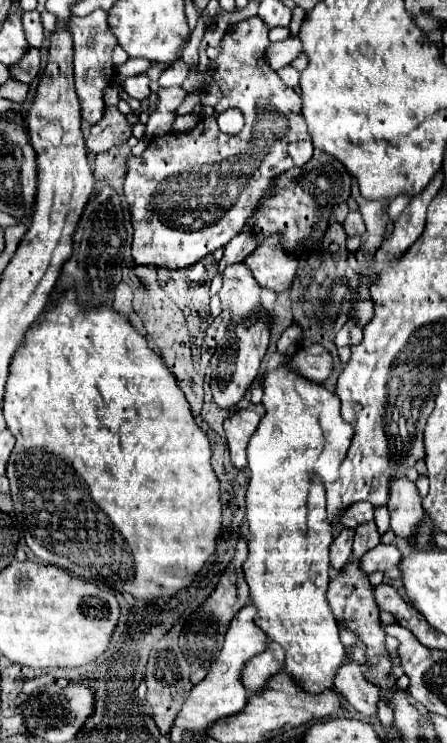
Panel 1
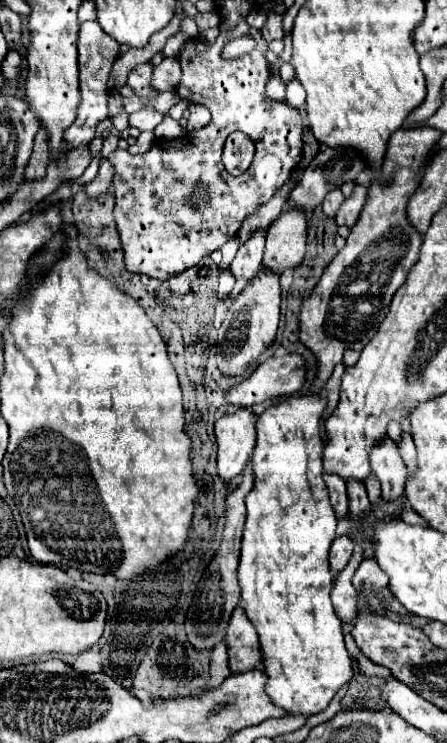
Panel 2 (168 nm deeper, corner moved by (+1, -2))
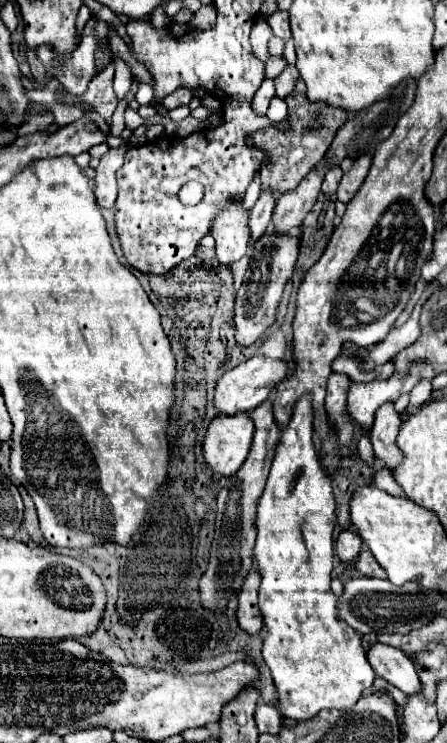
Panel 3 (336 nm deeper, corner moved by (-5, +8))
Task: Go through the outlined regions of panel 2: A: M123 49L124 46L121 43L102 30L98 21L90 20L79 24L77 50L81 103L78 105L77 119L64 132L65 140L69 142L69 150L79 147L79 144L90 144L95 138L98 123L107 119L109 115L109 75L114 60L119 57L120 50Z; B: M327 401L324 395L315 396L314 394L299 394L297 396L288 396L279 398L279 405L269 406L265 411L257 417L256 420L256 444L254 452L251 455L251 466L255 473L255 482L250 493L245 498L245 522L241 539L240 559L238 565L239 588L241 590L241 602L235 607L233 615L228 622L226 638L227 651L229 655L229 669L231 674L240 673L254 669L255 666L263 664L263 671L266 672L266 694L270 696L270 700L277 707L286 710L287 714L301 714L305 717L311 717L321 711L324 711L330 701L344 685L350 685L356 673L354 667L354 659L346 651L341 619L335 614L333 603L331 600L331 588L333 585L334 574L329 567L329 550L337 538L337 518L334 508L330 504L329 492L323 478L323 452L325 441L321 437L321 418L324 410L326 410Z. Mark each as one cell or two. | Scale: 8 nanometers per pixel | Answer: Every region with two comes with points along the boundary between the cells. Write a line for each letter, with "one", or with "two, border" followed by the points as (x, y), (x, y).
A: one
B: two, border (240, 603), (246, 618), (257, 633), (262, 662)

